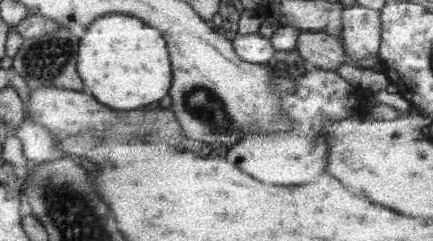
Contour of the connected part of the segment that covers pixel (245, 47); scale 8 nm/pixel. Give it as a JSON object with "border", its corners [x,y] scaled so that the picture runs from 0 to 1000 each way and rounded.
{"border":[[[545,137],[536,178],[547,232],[577,261],[619,270],[637,224],[624,166],[596,137],[568,145]]]}

